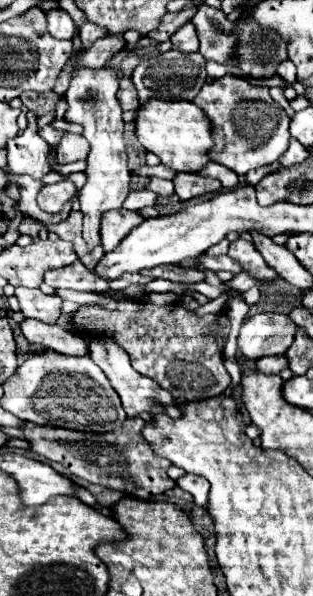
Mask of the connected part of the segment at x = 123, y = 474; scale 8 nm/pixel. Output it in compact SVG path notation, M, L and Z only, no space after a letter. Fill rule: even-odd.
M141 416L127 418L123 426L105 434L75 432L67 428L51 428L51 424L39 426L31 422L23 422L19 428L23 430L31 452L63 464L73 476L111 490L125 492L127 496L133 496L133 498L149 500L153 496L159 496L171 490L175 482L167 476L167 468L171 466L171 462L155 456L155 452L141 436L143 424L145 420Z

